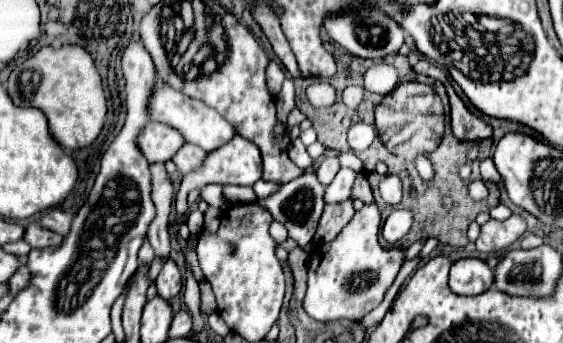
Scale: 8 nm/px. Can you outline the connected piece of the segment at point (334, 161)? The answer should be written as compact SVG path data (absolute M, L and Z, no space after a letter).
M324 157L324 161L320 163L318 167L318 179L322 185L330 185L330 181L334 179L334 175L338 173L340 169L340 163L338 163L338 157Z

